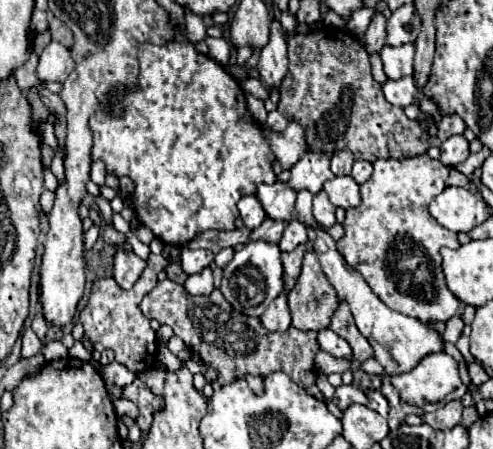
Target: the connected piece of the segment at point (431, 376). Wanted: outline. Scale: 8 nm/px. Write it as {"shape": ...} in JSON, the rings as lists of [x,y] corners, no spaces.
{"shape":[[[448,353],[426,355],[412,371],[390,377],[390,383],[400,391],[408,403],[422,407],[424,403],[438,403],[450,391],[462,385],[458,363]]]}

